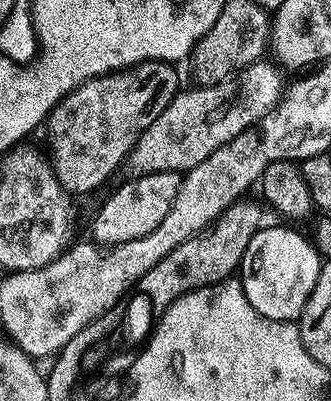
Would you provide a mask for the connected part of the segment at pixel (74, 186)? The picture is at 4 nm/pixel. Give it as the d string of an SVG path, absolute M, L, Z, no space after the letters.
M140 62L137 66L129 66L127 70L116 70L113 74L103 74L101 78L92 78L89 82L84 82L74 92L70 92L65 96L48 115L46 119L46 131L48 130L48 142L52 145L52 154L50 153L50 161L52 170L69 194L79 196L79 194L88 194L91 190L96 190L119 166L125 165L127 156L138 144L138 140L142 136L142 132L146 132L146 128L150 128L150 124L154 124L154 120L158 120L158 116L162 116L162 112L174 100L174 96L181 89L182 83L176 75L177 67L170 62Z

